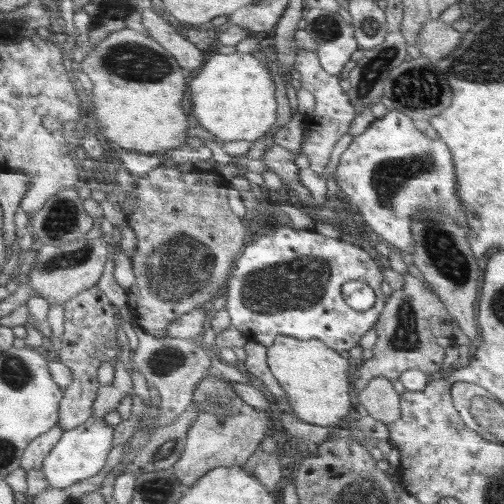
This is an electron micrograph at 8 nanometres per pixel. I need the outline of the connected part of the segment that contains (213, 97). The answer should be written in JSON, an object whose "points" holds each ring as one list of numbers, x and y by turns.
{"points":[[217,53,192,79,189,104,194,125,216,135,220,144,233,140,254,142,267,134,278,116,275,78,271,68,252,53]]}

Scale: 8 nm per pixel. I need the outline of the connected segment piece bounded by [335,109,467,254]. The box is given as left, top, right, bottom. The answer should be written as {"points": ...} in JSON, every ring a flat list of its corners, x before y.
{"points":[[396,109,389,110,382,118,375,119,360,135,353,137,352,142,342,153,336,167,336,184,340,198,350,207,361,223,365,233,375,233,393,248,399,248,406,254,414,254,415,238,412,237,414,214,428,208,440,212,456,222,458,228,467,230,466,215,460,207,460,197,456,189,456,172,452,164,452,154,444,140,432,139,416,126,412,118]]}

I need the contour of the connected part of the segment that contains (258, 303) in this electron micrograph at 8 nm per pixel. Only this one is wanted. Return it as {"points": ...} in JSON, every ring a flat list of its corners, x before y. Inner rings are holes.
{"points":[[282,226,282,228,278,228,276,232,272,232,272,234,268,234,268,236,260,236,258,232,258,240,257,231,254,232,251,241,248,243,247,248,244,249,242,257,237,263,236,271,232,274,232,279,228,281,228,291,226,292,228,294,226,310,232,319,232,326,234,326,237,330,240,330,242,335,248,338,249,341,258,342,267,348,273,346,278,337,290,336,299,340,318,338,327,344,328,347,332,347,332,350,336,350,338,352,342,352,343,350,349,351,351,348,356,347,358,340,360,340,366,332,370,331,370,328,372,328,372,326,374,326,374,322,376,322,376,318,380,316,380,313,383,313,384,300,386,300,386,296,380,292,380,284,382,284,382,282,384,282,384,280,382,280,382,274,380,274,378,266,374,264,374,260,370,258,370,254,368,252,364,252,362,248,358,248,357,245,348,244,348,242,342,240,341,238,336,239,323,236,316,231],[359,279,362,279,375,293,375,304,369,310,353,310,350,306,345,304,344,298,341,294,341,287,344,284,347,284,347,282,352,280]]}

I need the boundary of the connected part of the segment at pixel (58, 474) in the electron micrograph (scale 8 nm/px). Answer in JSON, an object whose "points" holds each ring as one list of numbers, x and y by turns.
{"points":[[91,416,84,424,63,432,60,440,48,453,40,468,48,481,48,486,66,488,84,478,98,474,107,460,108,453,113,450,112,438,114,438,114,428,109,426,103,417]]}

